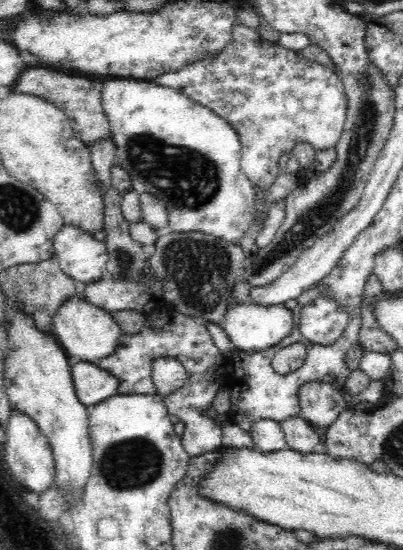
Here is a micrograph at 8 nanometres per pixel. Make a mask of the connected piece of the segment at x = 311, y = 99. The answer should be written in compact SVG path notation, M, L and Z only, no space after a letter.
M242 23L233 28L231 41L222 50L223 52L217 52L213 56L205 56L203 60L193 60L191 64L185 64L185 68L179 72L165 72L155 76L153 81L155 84L180 91L193 102L206 106L237 131L242 146L240 165L256 188L254 221L238 242L247 255L244 263L247 265L252 263L250 260L260 249L255 244L255 237L263 228L264 220L261 219L261 214L265 214L265 196L281 172L279 158L283 152L291 151L297 142L310 144L315 150L336 146L343 132L348 98L335 64L327 66L309 62L306 58L301 58L295 50L289 50L280 44L265 42L258 31Z

